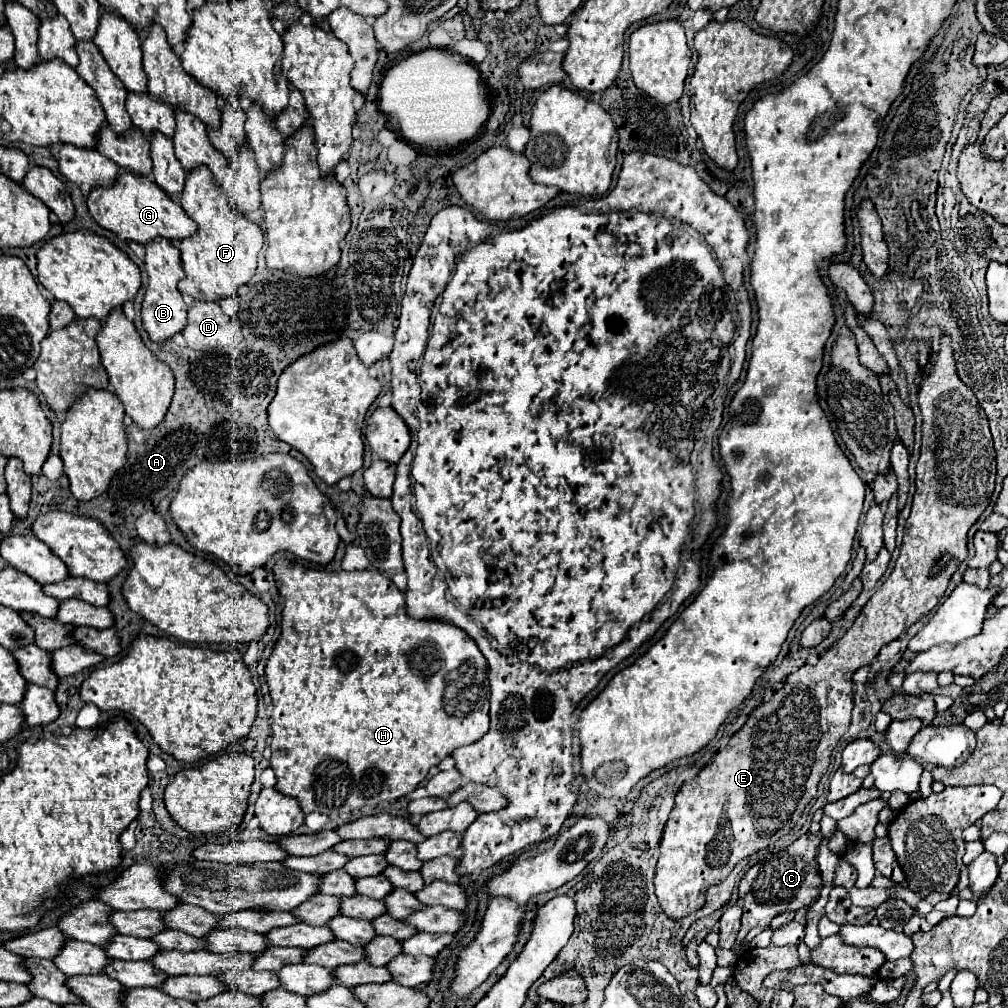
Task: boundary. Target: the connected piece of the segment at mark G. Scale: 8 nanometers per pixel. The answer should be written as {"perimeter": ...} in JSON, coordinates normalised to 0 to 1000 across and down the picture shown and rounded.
{"perimeter":[[[118,169],[118,181],[114,181],[110,188],[90,188],[86,204],[90,214],[102,226],[114,230],[122,238],[134,238],[138,242],[146,242],[156,234],[164,234],[174,240],[193,232],[195,228],[193,220],[186,216],[186,210],[180,206],[176,196],[170,196],[152,179],[138,177],[138,173],[130,173],[128,169]]]}

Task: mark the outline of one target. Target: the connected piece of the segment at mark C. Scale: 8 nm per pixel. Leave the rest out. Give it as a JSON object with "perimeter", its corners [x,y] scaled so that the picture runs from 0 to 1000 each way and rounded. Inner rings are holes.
{"perimeter":[[[799,827],[791,831],[787,837],[783,837],[781,841],[777,841],[775,845],[765,847],[763,851],[751,855],[737,867],[733,875],[733,891],[737,897],[737,913],[735,913],[737,917],[735,917],[735,923],[731,927],[731,935],[727,940],[731,948],[733,948],[733,937],[739,933],[745,921],[749,919],[763,921],[763,915],[767,909],[781,903],[793,903],[809,895],[816,879],[813,861],[809,855],[809,839],[813,839],[814,831],[816,831],[814,827]]]}

